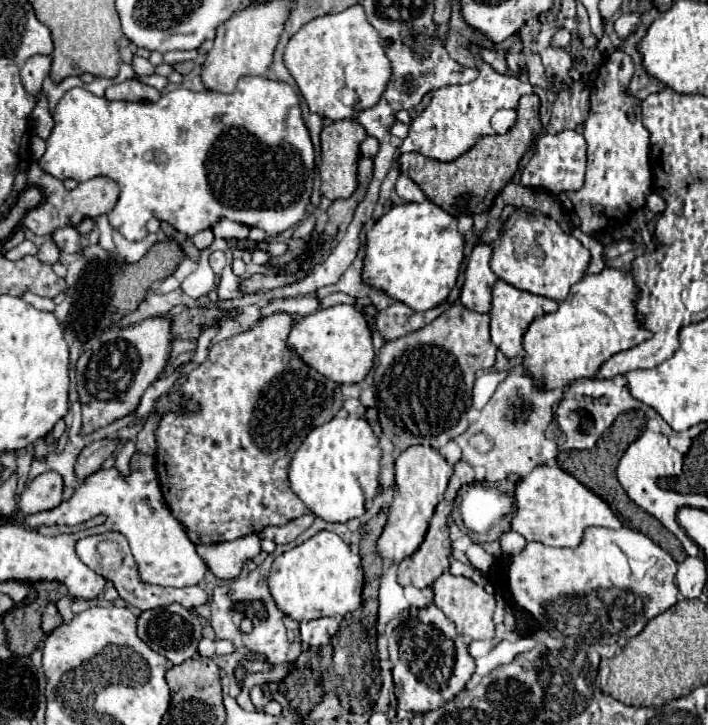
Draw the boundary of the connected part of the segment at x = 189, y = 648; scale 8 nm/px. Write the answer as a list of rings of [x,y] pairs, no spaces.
[[[173,603],[173,605],[167,605],[167,607],[143,611],[137,617],[137,635],[153,651],[157,651],[159,655],[167,657],[171,663],[177,665],[177,663],[183,663],[185,659],[189,659],[197,653],[197,643],[201,639],[201,623],[199,623],[199,617],[193,611]]]

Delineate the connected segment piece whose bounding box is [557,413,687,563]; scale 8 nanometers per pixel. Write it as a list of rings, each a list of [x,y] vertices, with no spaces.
[[[623,413],[623,415],[619,415],[613,421],[613,425],[609,427],[609,431],[605,431],[605,435],[601,435],[601,439],[595,443],[593,449],[589,449],[589,451],[563,451],[563,453],[559,453],[557,463],[559,463],[559,467],[563,471],[567,471],[575,479],[579,479],[585,487],[589,487],[591,491],[595,491],[597,495],[601,495],[611,505],[611,509],[625,519],[625,525],[629,525],[631,529],[641,531],[647,537],[651,537],[661,549],[665,549],[667,553],[671,553],[677,563],[681,563],[687,557],[687,553],[683,551],[679,539],[671,531],[665,531],[665,527],[661,525],[659,519],[653,519],[653,515],[649,515],[647,511],[641,511],[641,507],[637,507],[629,499],[629,495],[625,495],[625,489],[617,483],[617,477],[615,477],[617,463],[619,463],[621,455],[627,451],[627,447],[631,445],[631,441],[629,441],[629,429],[631,429],[631,441],[633,441],[641,433],[643,423],[637,423],[637,419],[633,419],[631,413]]]

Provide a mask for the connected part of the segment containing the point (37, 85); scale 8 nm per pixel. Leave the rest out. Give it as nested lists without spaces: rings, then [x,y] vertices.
[[[51,55],[31,57],[21,69],[21,83],[25,91],[29,91],[31,95],[37,95],[41,91],[43,79],[49,75],[49,69],[51,69]]]

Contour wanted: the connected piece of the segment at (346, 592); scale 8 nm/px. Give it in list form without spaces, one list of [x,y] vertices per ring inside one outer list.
[[[319,531],[311,539],[293,547],[291,551],[279,555],[271,565],[269,575],[269,591],[277,603],[277,607],[295,621],[311,621],[319,617],[335,617],[355,611],[361,605],[361,589],[363,589],[363,571],[361,557],[351,553],[349,545],[333,531]]]

